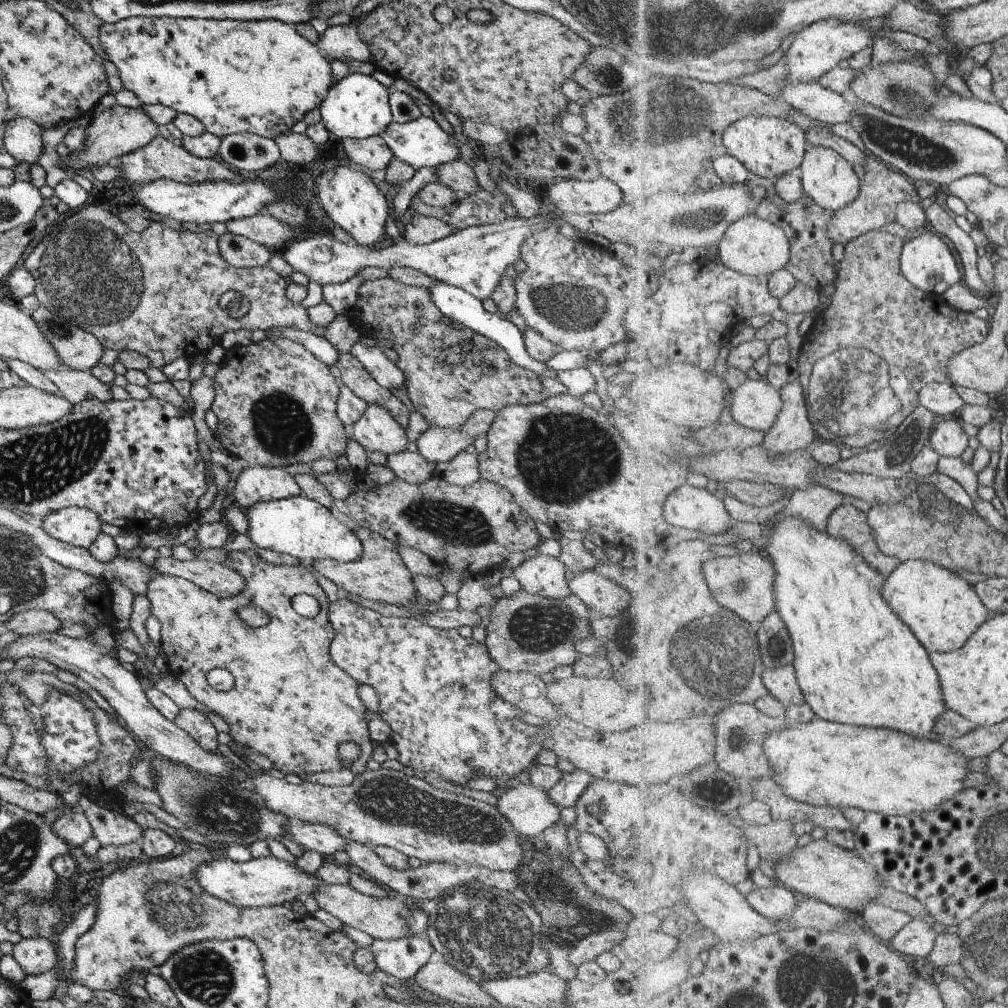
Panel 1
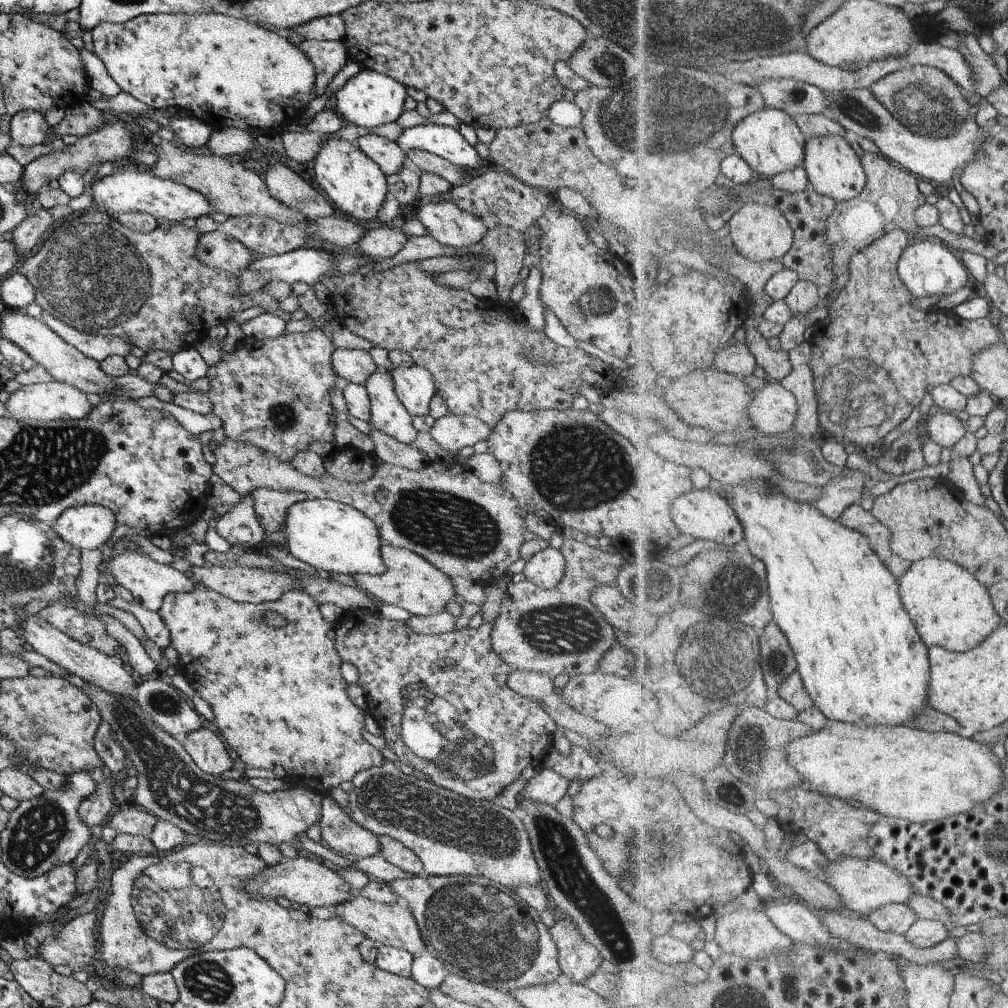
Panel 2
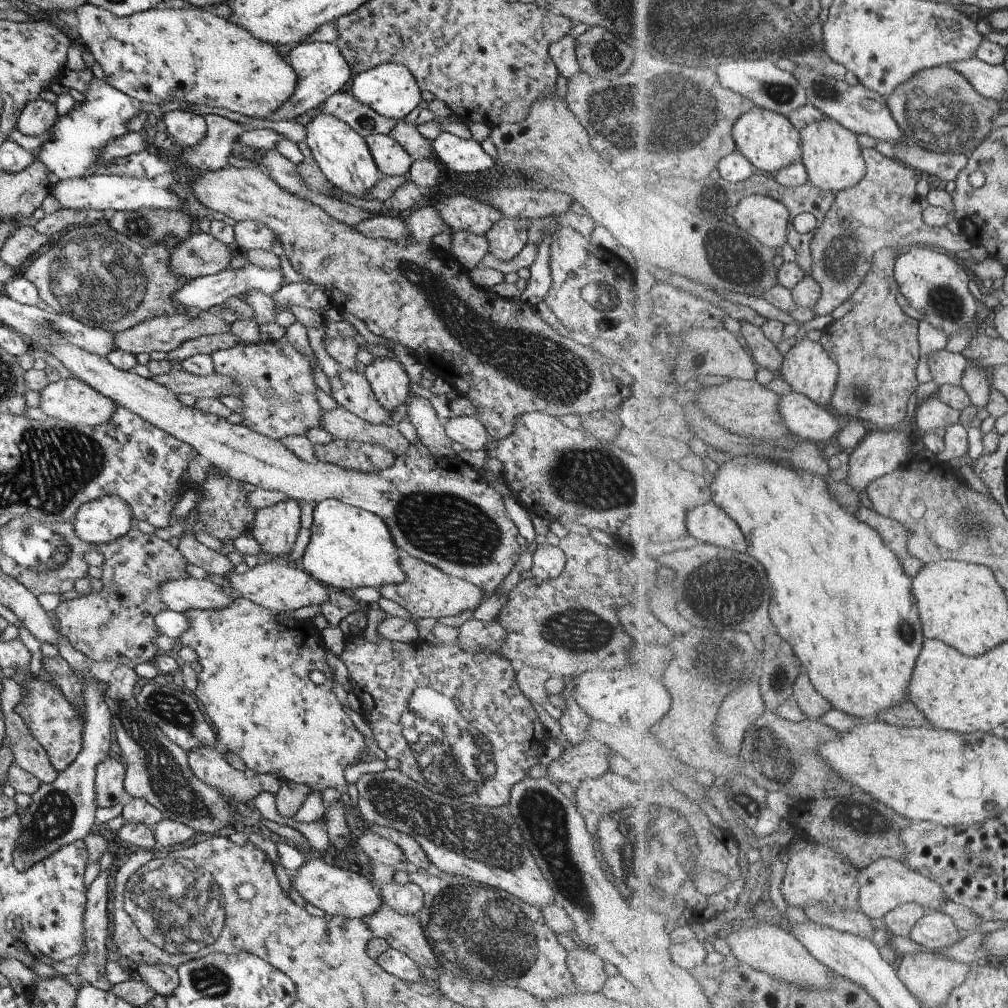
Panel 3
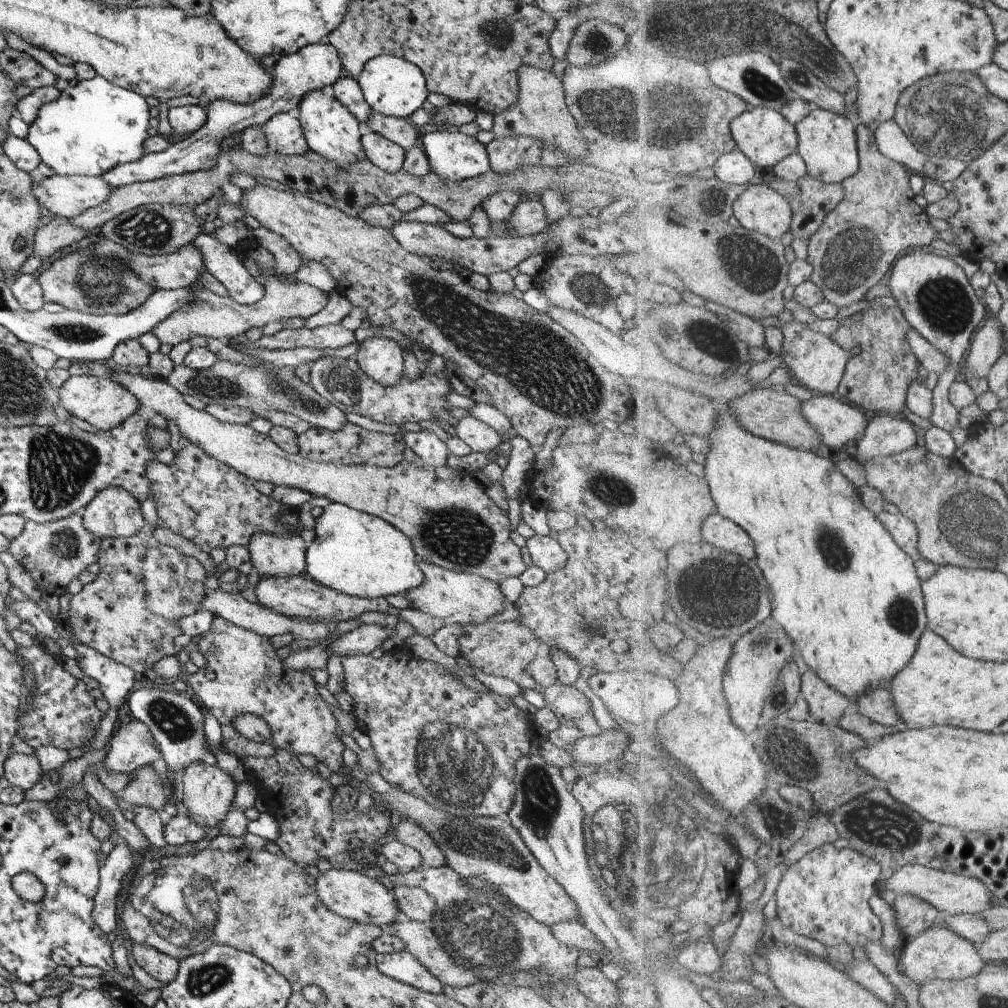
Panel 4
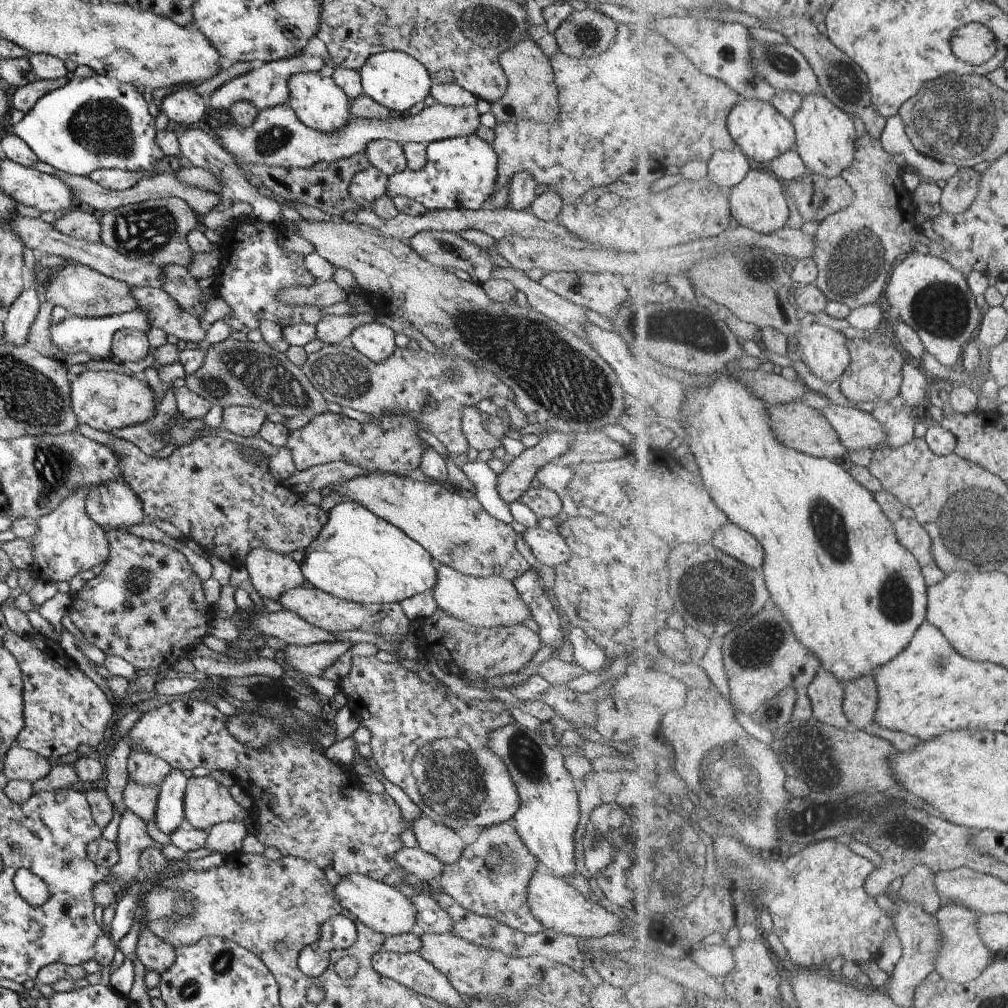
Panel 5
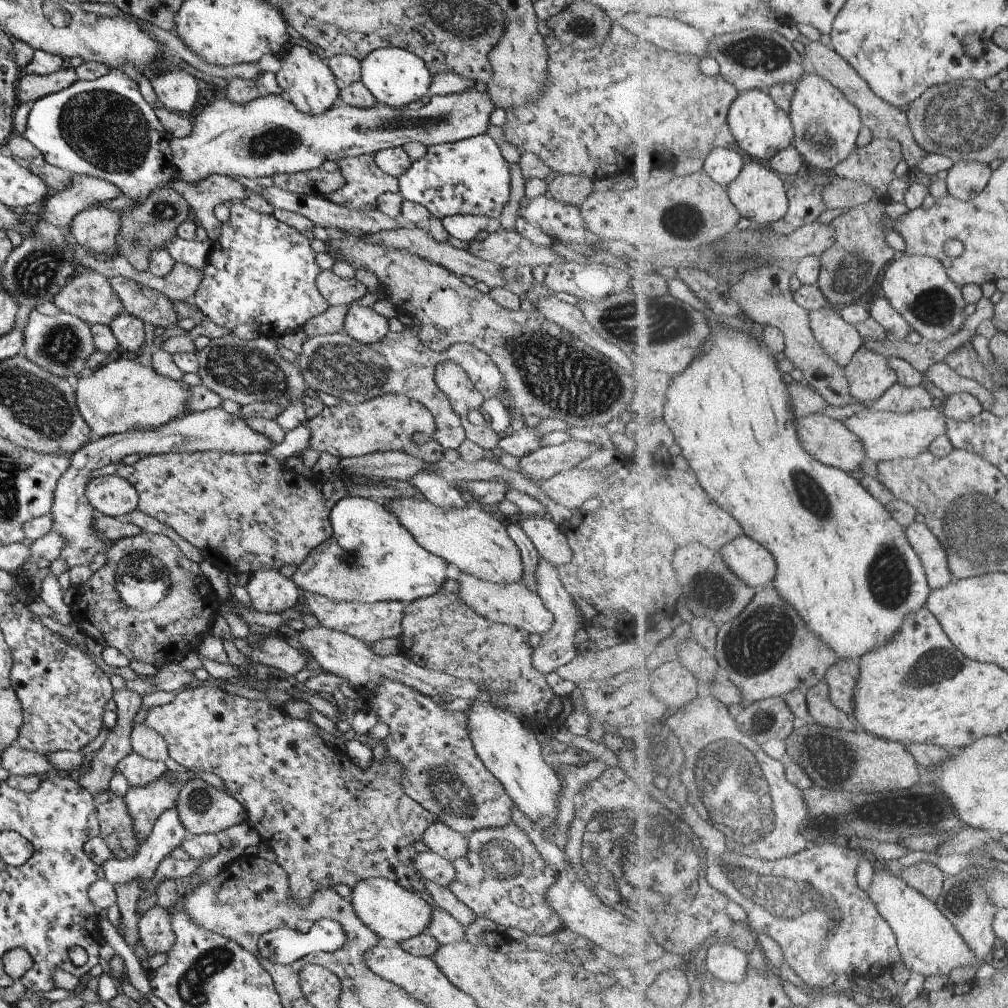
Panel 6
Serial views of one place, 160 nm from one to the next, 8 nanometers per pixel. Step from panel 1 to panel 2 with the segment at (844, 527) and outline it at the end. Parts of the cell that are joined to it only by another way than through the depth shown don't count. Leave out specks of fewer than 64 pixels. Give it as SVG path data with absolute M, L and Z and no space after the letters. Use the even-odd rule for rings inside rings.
M859 504L851 505L841 515L840 521L853 530L862 532L872 543L873 550L899 578L912 567L910 560L901 558L892 549L892 530L883 524L872 511L861 508Z

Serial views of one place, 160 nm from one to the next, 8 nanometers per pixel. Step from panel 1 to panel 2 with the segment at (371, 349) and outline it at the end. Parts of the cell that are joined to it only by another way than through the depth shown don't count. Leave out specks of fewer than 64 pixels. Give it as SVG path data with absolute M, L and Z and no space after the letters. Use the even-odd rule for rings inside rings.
M417 365L411 367L394 367L390 371L384 371L389 373L394 382L395 396L399 399L399 402L405 407L405 410L412 417L422 417L428 415L429 401L434 395L434 380L432 374L427 370Z

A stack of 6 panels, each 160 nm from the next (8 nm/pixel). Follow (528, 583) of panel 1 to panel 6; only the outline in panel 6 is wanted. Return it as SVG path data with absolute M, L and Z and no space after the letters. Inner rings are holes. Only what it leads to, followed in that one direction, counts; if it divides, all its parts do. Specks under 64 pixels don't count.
M548 515L524 516L518 521L543 560L555 567L571 560L572 554L565 535Z

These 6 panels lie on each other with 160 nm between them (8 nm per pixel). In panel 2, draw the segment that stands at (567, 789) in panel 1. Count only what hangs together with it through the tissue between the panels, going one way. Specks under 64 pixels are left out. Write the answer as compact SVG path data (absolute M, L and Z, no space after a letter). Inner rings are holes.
M570 746L570 752L566 755L554 750L547 750L542 763L547 769L553 769L563 778L580 780L582 783L591 777L597 776L595 761L579 746Z

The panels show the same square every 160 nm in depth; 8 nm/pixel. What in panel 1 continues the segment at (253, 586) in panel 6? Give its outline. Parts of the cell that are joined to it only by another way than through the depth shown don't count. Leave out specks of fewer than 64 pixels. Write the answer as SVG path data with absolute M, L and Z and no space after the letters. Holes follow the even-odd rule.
M248 466L230 485L229 500L240 510L254 503L278 501L301 494L293 476L281 467Z

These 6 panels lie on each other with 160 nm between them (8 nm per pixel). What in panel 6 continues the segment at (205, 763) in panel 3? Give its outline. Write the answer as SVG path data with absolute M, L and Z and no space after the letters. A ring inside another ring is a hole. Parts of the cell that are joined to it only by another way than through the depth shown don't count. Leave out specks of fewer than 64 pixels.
M201 779L188 780L180 788L174 810L183 828L193 835L221 835L229 826L245 823L246 820L245 809L232 796Z

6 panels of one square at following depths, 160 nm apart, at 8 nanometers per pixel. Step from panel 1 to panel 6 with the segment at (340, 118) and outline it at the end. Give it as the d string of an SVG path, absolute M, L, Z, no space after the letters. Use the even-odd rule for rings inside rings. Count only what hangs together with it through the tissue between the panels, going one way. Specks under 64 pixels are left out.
M383 47L360 60L360 81L377 103L393 108L406 106L428 91L432 75L417 55L397 47Z

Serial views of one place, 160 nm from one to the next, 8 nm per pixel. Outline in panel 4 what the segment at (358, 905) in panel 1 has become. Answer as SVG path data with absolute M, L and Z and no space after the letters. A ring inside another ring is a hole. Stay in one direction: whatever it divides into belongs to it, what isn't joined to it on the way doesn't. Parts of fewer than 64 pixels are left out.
M401 918L384 927L397 935L404 950L414 956L442 985L451 988L469 986L481 979L463 965L458 965L441 946L430 926L413 920Z

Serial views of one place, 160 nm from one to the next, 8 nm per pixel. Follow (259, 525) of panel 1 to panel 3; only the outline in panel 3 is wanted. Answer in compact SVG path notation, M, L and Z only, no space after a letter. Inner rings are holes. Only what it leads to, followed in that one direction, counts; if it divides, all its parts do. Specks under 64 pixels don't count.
M337 499L322 500L314 506L312 523L308 529L309 541L298 564L326 588L350 593L353 588L361 586L379 589L383 585L399 584L404 581L405 575L399 562L402 553L393 544L387 525L376 514L352 507Z

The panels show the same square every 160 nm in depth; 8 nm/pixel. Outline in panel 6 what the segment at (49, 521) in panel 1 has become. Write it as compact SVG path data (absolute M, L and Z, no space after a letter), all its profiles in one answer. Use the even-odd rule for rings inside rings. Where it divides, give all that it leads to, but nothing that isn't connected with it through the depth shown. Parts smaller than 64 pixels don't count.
M112 475L96 476L85 487L89 504L108 517L121 517L131 513L137 506L136 490L124 478Z

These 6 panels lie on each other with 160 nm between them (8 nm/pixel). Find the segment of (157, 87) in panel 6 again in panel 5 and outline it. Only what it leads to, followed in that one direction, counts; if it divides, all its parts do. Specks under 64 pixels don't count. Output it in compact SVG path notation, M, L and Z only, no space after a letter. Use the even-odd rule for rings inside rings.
M184 85L179 90L165 95L159 108L174 126L189 126L205 116L206 101L204 97L195 93L193 87L187 88Z

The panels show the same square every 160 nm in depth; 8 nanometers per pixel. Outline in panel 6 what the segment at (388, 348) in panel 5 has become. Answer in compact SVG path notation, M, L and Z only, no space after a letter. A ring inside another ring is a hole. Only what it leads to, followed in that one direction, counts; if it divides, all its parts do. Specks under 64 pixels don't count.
M350 303L343 319L343 332L360 343L369 344L381 340L389 332L387 319L377 314L372 307Z

